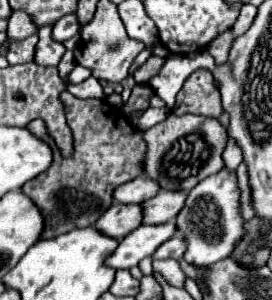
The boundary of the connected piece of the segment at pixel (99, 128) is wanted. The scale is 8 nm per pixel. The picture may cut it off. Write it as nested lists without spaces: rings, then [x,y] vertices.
[[[62,92],[60,98],[66,104],[66,118],[74,138],[72,156],[62,158],[58,146],[48,135],[44,120],[34,120],[26,126],[38,138],[42,136],[53,153],[52,166],[36,180],[30,180],[22,186],[22,192],[36,202],[46,220],[42,238],[56,238],[74,228],[94,226],[96,220],[112,206],[112,192],[120,184],[126,184],[144,172],[146,144],[142,132],[132,126],[128,116],[124,122],[120,108],[98,98],[82,100],[70,92]]]

